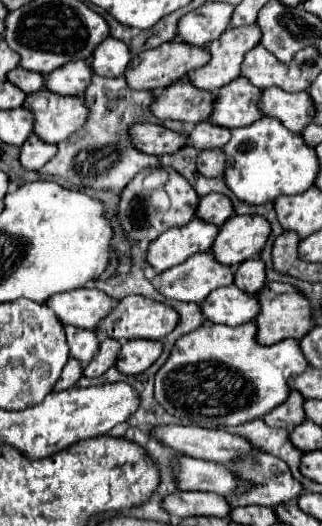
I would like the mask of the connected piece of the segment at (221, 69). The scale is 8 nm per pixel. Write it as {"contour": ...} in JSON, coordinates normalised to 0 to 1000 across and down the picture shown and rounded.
{"contour":[[[795,46],[752,53],[708,53],[677,76],[640,87],[640,95],[652,99],[646,122],[590,133],[578,141],[584,152],[609,167],[646,175],[665,175],[671,167],[714,160],[727,148],[739,148],[739,129],[752,122],[758,103],[789,87],[801,87],[801,80],[807,80],[807,57]]]}

